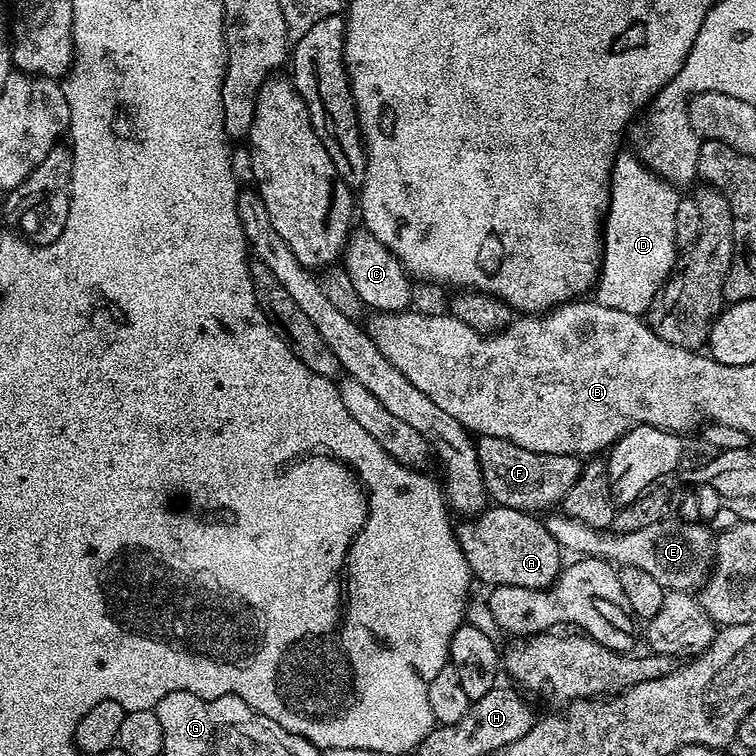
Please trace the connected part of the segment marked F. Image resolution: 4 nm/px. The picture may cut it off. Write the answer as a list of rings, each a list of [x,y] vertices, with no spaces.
[[[482,436],[476,440],[478,466],[482,470],[484,490],[499,507],[513,508],[519,512],[540,514],[543,508],[559,505],[570,494],[570,486],[578,482],[582,460],[566,454],[538,454],[534,450],[522,450],[514,442]]]

